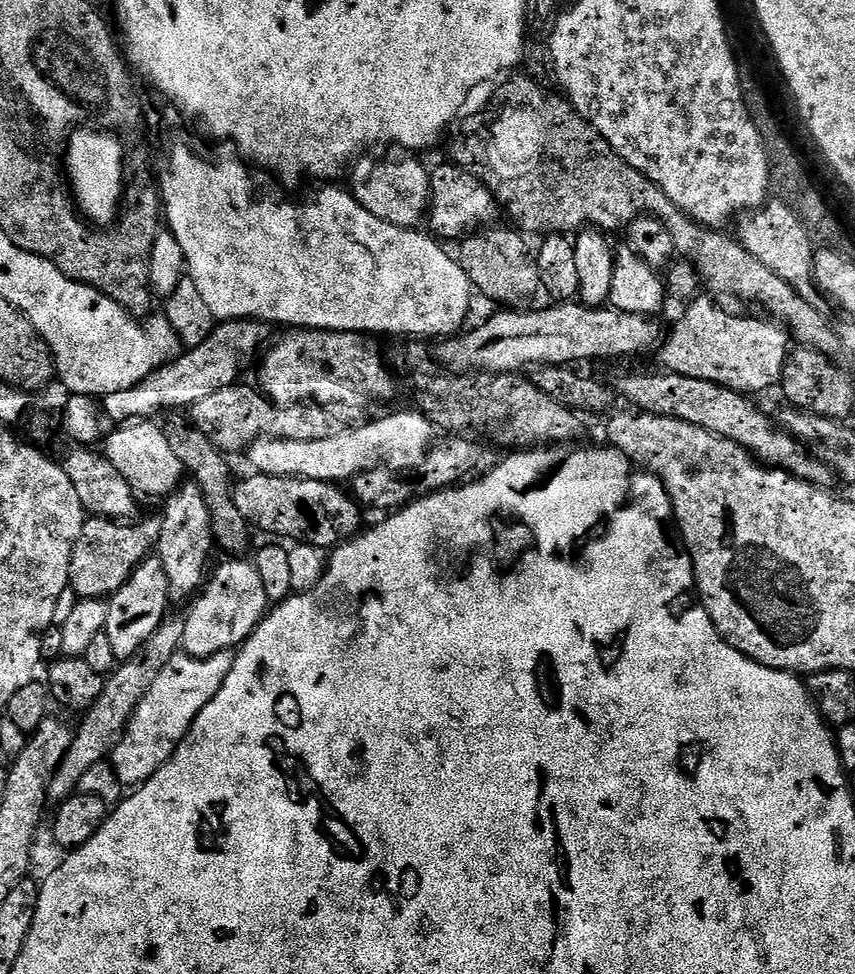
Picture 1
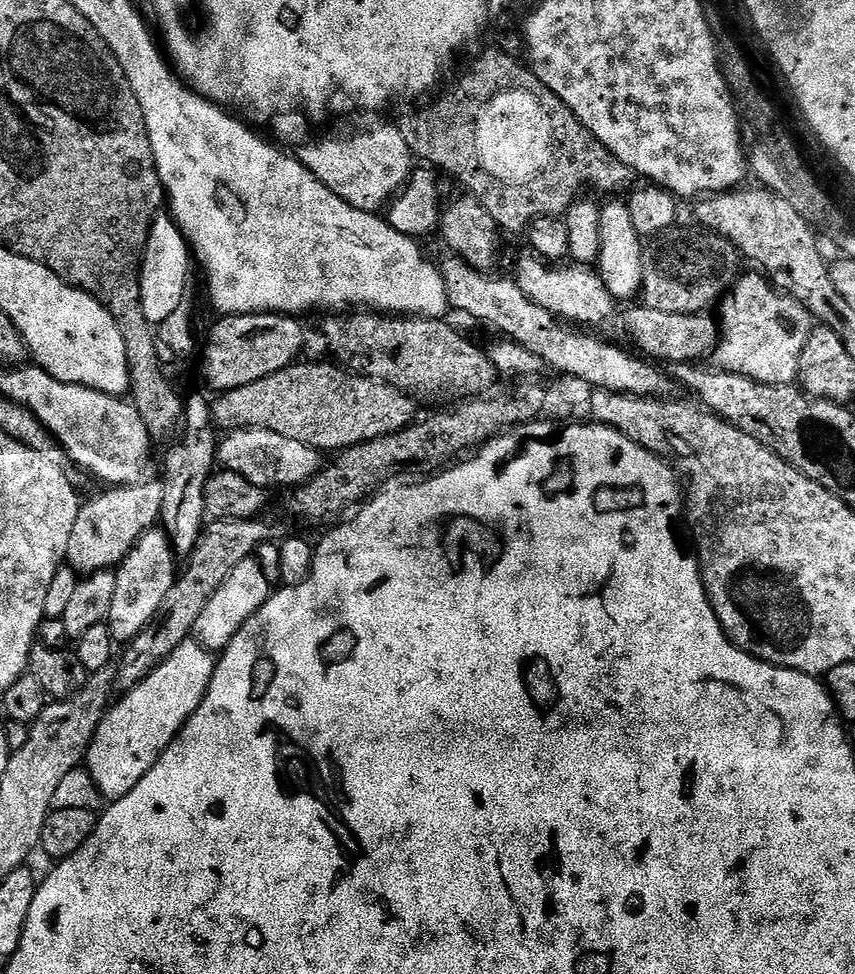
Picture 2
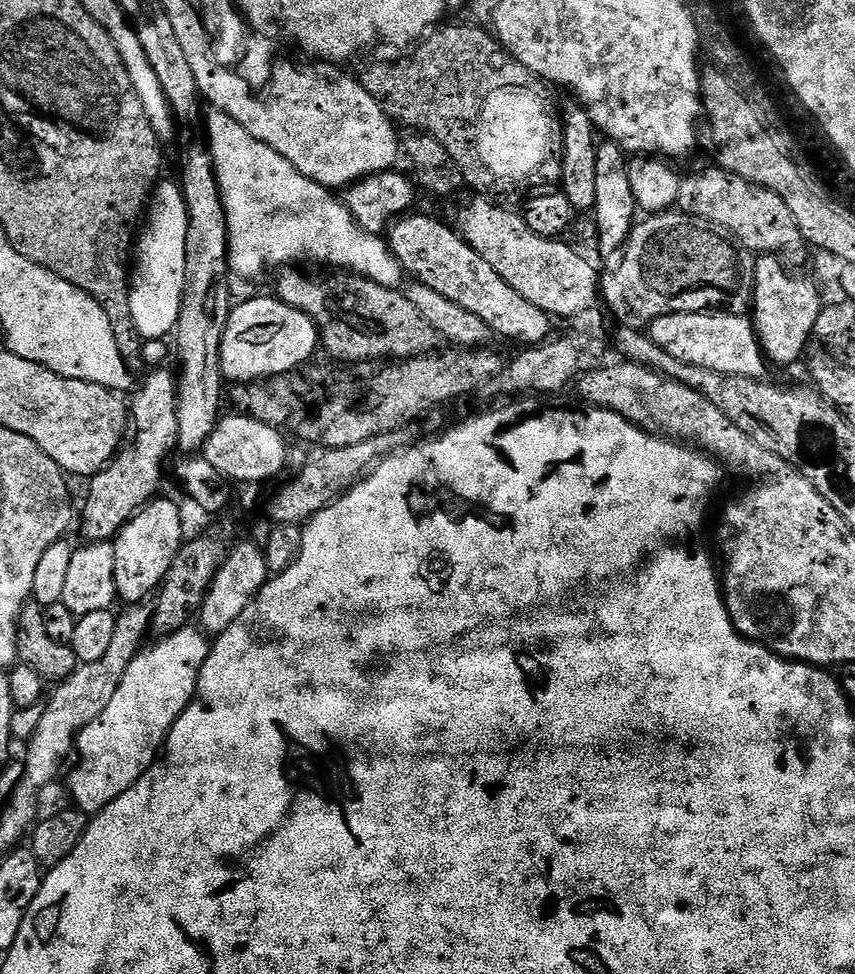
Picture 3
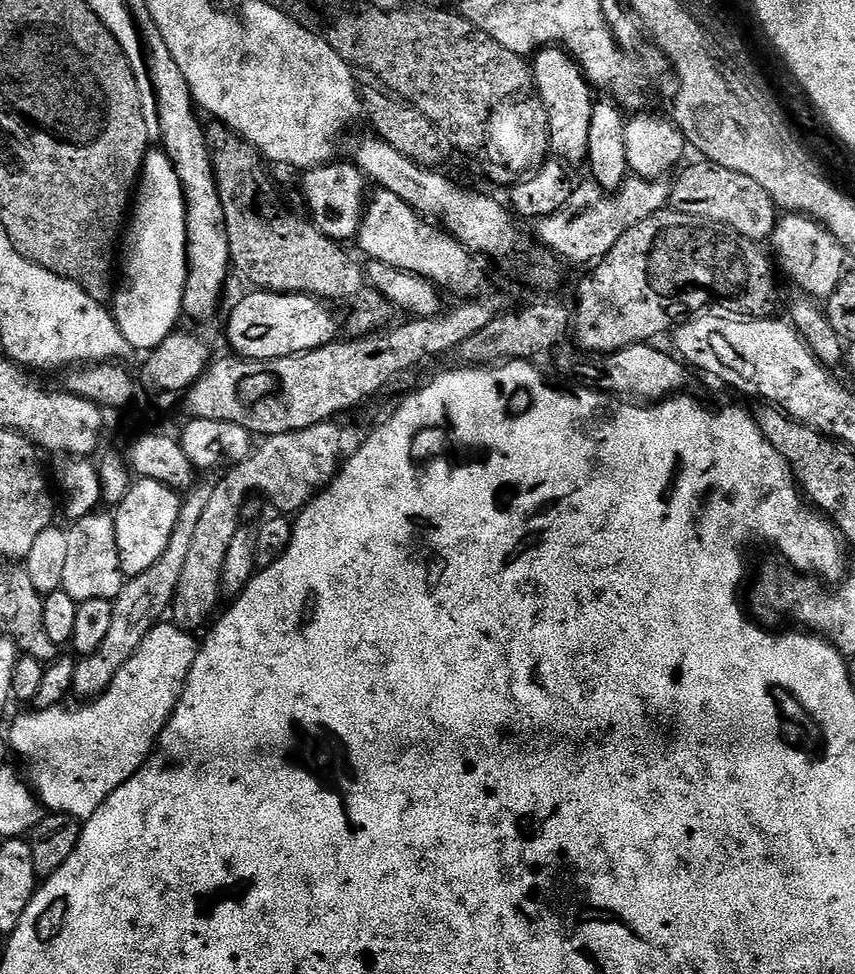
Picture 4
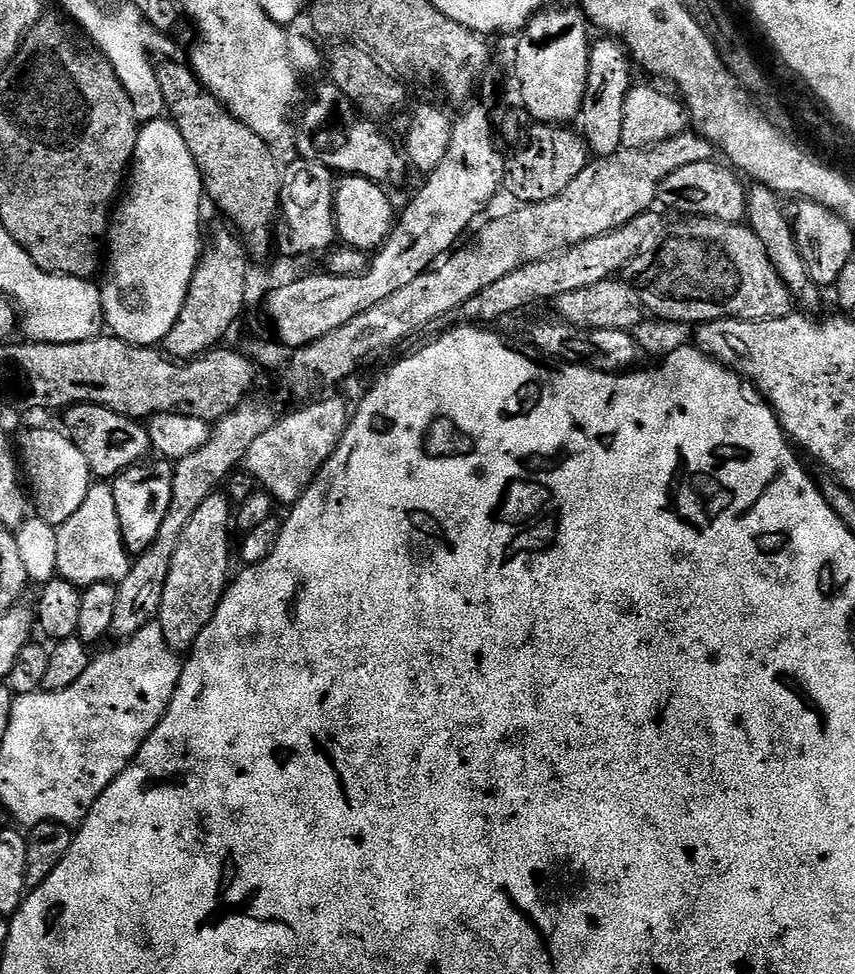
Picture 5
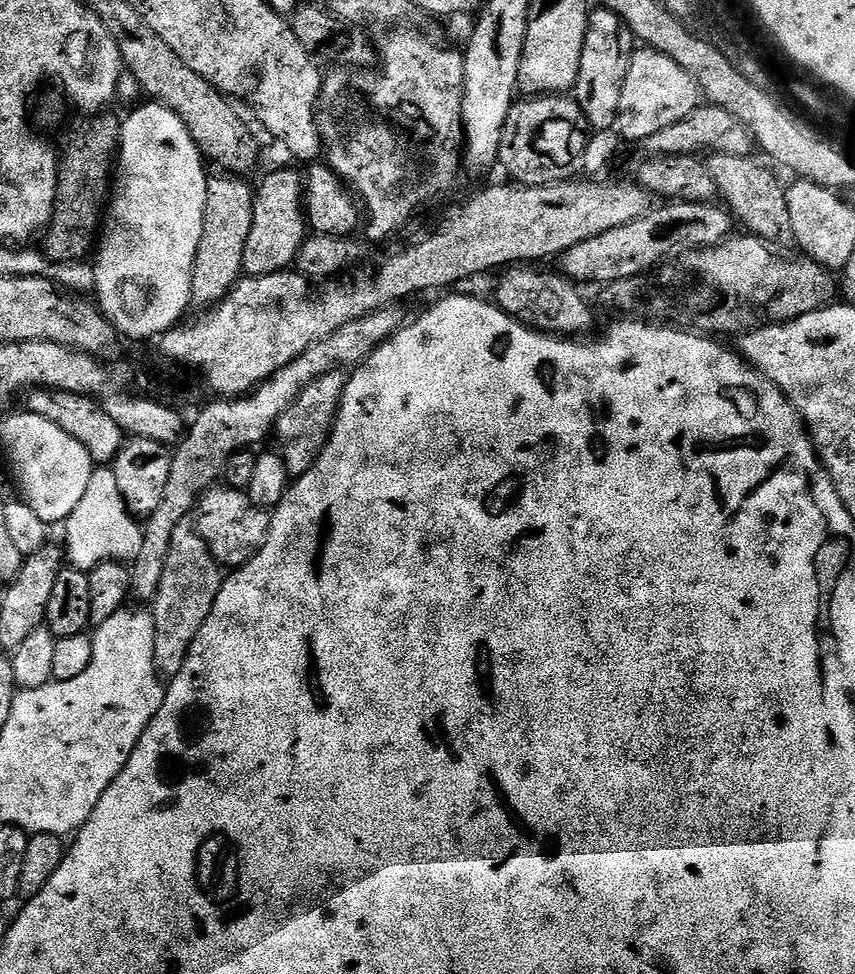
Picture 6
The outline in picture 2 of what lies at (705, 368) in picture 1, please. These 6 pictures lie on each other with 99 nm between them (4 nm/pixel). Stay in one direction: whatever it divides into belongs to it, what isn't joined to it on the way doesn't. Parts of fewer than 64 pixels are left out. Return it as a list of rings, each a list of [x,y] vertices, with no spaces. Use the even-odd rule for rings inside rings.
[[[741,275],[739,286],[733,287],[727,299],[719,305],[718,343],[711,353],[711,363],[724,372],[742,374],[754,382],[795,385],[800,375],[802,350],[806,346],[806,338],[812,333],[814,321],[808,309],[802,307],[794,297],[781,292],[767,276],[755,275]]]

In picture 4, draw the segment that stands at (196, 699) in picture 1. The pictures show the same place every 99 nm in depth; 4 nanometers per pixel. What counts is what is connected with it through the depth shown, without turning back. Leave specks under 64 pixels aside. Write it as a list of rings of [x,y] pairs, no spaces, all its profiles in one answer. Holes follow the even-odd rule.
[[[174,622],[155,624],[146,634],[142,646],[118,670],[110,686],[99,696],[89,699],[81,708],[59,706],[40,711],[28,710],[12,724],[12,733],[6,737],[11,751],[24,759],[28,767],[26,779],[41,805],[49,813],[64,813],[81,822],[90,819],[94,810],[122,786],[152,755],[156,741],[160,739],[168,724],[172,711],[184,693],[184,683],[188,681],[194,658],[198,651],[198,640],[191,631],[179,628]]]

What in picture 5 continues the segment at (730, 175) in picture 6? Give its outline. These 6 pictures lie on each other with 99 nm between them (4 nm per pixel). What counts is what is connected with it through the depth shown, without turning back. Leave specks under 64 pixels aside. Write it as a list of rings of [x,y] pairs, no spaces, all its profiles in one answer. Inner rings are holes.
[[[763,186],[753,187],[748,194],[746,223],[754,234],[758,234],[762,246],[766,246],[766,254],[770,254],[770,262],[774,270],[778,270],[782,282],[786,282],[795,307],[808,314],[817,314],[816,312],[824,308],[824,296],[820,293],[823,292],[821,285],[815,284],[810,278],[810,270],[802,258],[802,250],[798,250],[789,213],[787,211],[784,213],[784,208],[780,204],[783,204],[781,197],[770,189]]]

